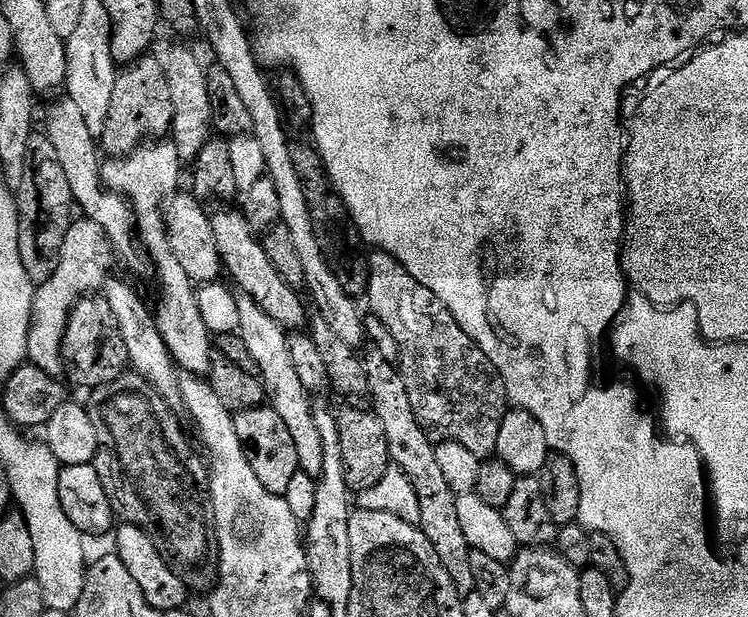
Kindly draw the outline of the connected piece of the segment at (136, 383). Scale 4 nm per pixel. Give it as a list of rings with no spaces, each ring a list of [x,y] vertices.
[[[131,370],[106,386],[91,389],[89,396],[92,397],[86,400],[86,407],[90,422],[94,422],[100,447],[94,463],[98,478],[102,478],[102,486],[106,486],[110,506],[123,523],[138,526],[150,534],[154,546],[158,546],[158,554],[166,558],[170,570],[182,578],[187,588],[193,593],[207,593],[217,583],[220,574],[220,547],[216,541],[208,490],[210,472],[201,453],[192,449],[179,418],[172,413],[173,405],[160,396],[146,378]]]

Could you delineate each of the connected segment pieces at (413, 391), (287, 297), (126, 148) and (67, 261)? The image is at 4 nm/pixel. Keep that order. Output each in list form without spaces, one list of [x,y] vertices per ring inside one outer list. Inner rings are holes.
[[[379,250],[373,253],[368,256],[366,308],[394,334],[394,339],[398,342],[398,367],[406,382],[406,394],[410,394],[410,406],[414,406],[414,418],[418,418],[422,430],[433,441],[458,442],[458,446],[466,446],[470,454],[481,458],[495,457],[500,423],[509,411],[510,401],[498,370],[494,370],[494,362],[490,362],[486,354],[482,354],[474,338],[470,338],[470,334],[466,334],[466,330],[458,326],[454,314],[450,314],[442,298],[430,294],[430,290],[422,286],[422,282],[410,278],[410,270],[406,270],[406,266],[398,262],[398,258]]]
[[[240,210],[234,212],[211,213],[214,242],[218,242],[218,254],[224,263],[224,272],[240,287],[245,296],[254,298],[262,306],[262,314],[270,314],[278,326],[286,330],[300,330],[309,323],[310,308],[305,297],[297,289],[290,287],[285,278],[278,274],[277,267],[270,262],[261,237],[253,232],[252,227]],[[301,295],[302,297],[300,297]],[[304,302],[306,305],[304,305]],[[309,310],[309,312],[308,312]]]
[[[155,55],[141,56],[133,64],[127,65],[117,75],[114,82],[114,94],[110,98],[110,118],[106,118],[106,130],[98,137],[99,147],[108,158],[127,158],[153,138],[164,138],[172,131],[174,122],[174,101],[170,99],[170,82],[166,78],[166,70],[161,61],[156,61]]]
[[[87,218],[73,219],[70,230],[66,234],[66,242],[62,242],[62,254],[58,262],[58,270],[54,270],[54,278],[50,282],[39,285],[36,289],[36,297],[32,303],[32,321],[30,322],[30,334],[28,335],[28,360],[34,366],[38,366],[48,376],[59,377],[64,371],[64,359],[62,358],[62,346],[64,336],[68,332],[68,320],[77,302],[89,294],[96,294],[103,289],[104,281],[109,279],[114,261],[114,249],[108,242],[108,235],[98,225],[93,224]]]

